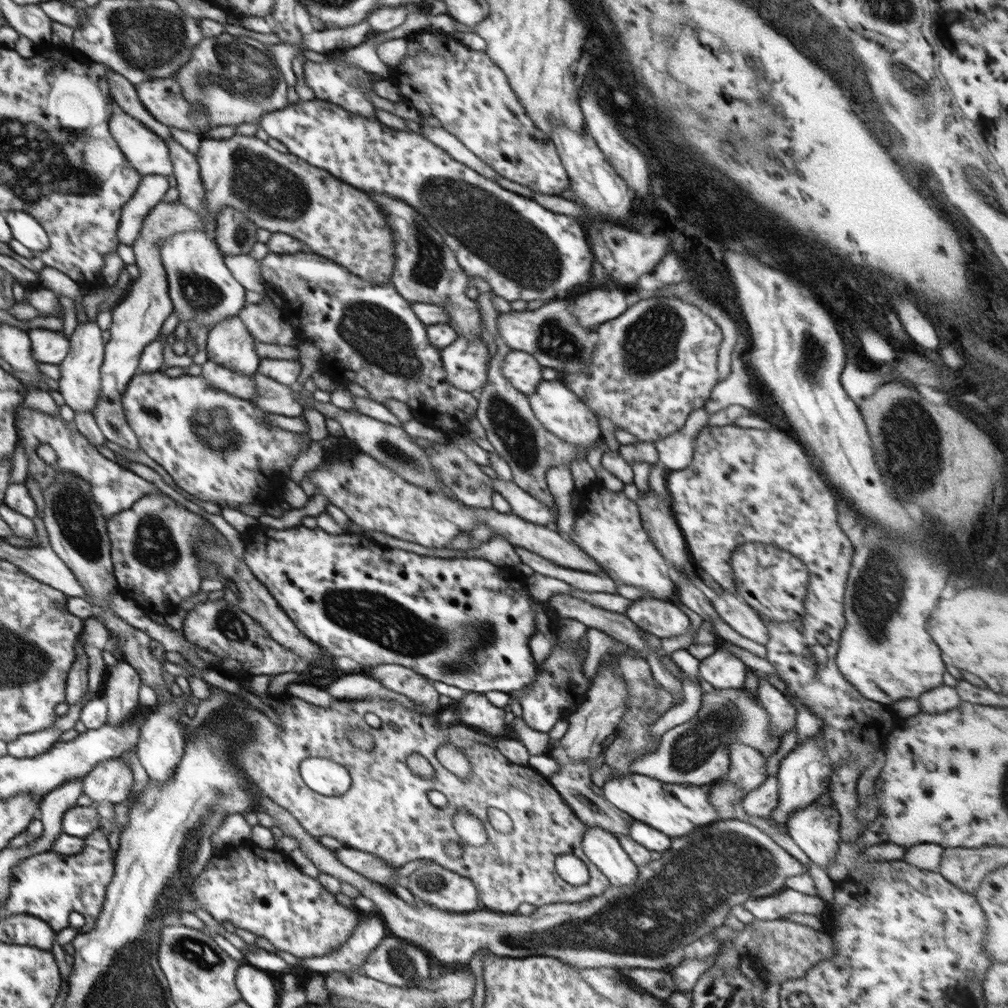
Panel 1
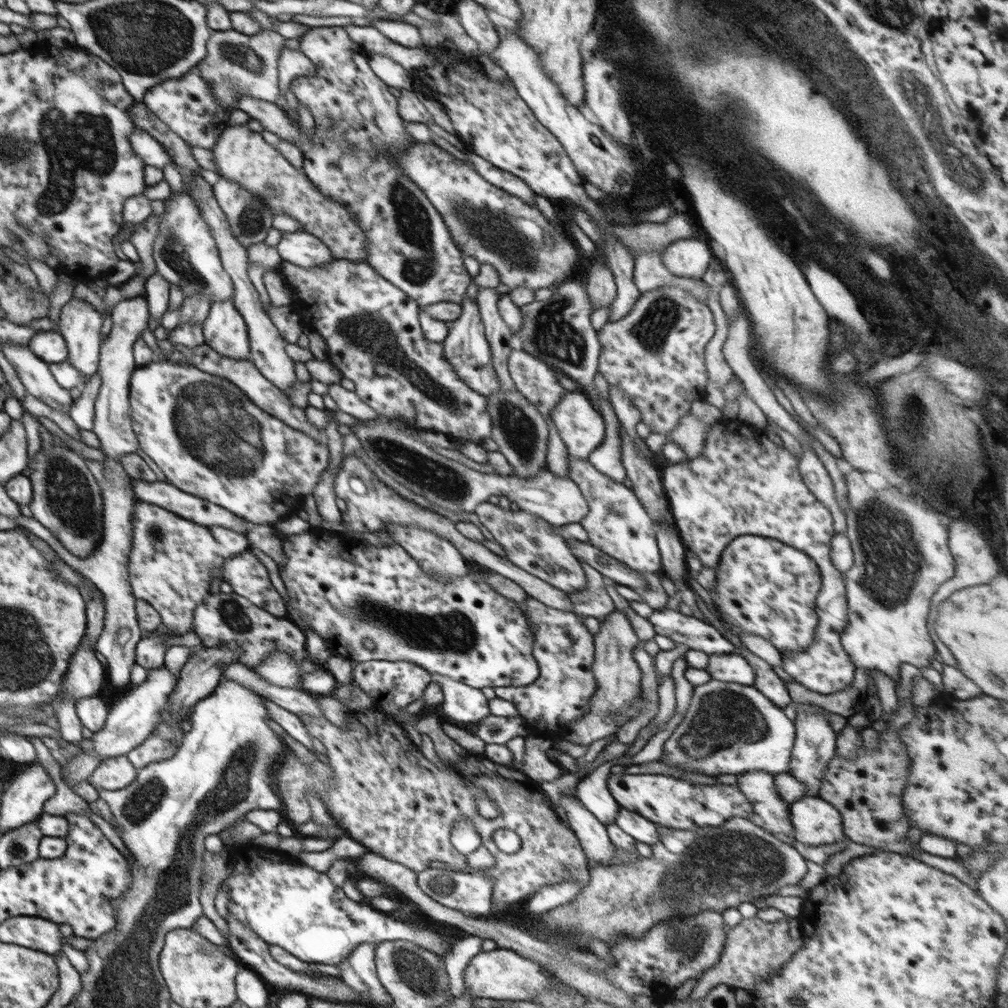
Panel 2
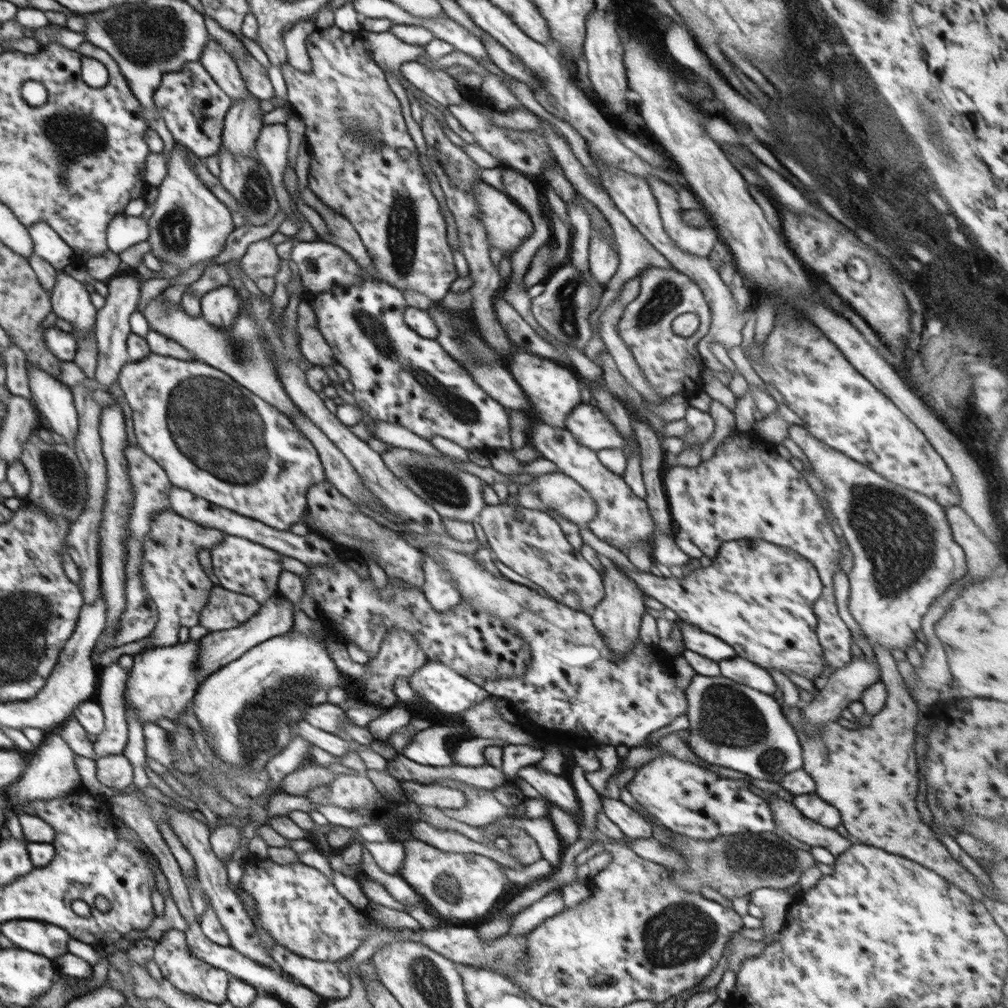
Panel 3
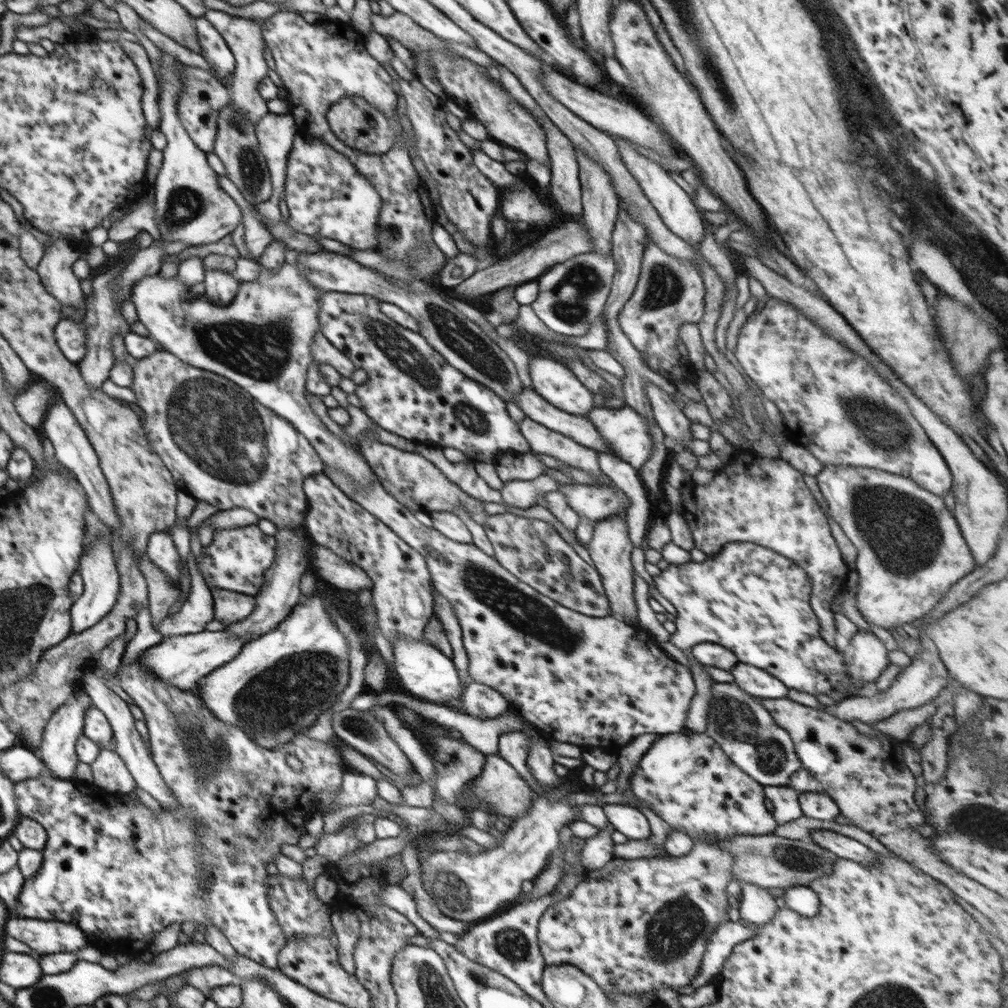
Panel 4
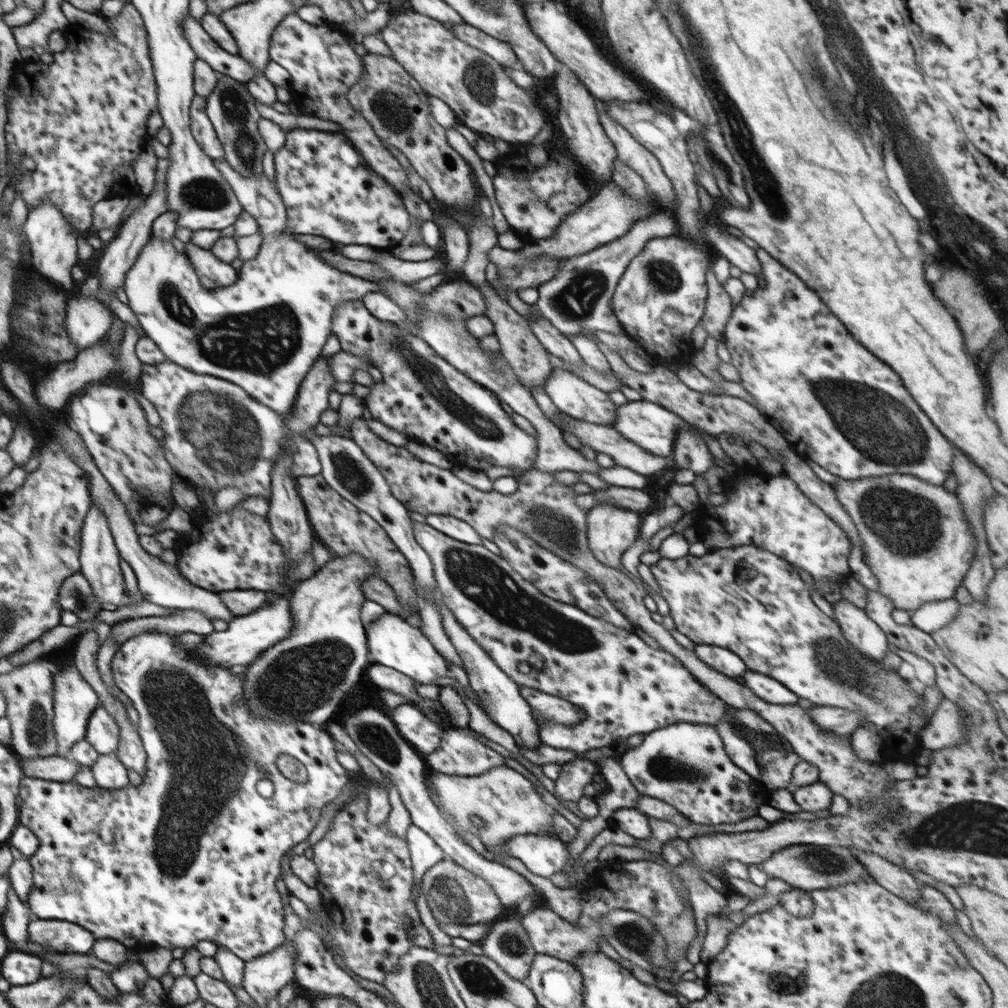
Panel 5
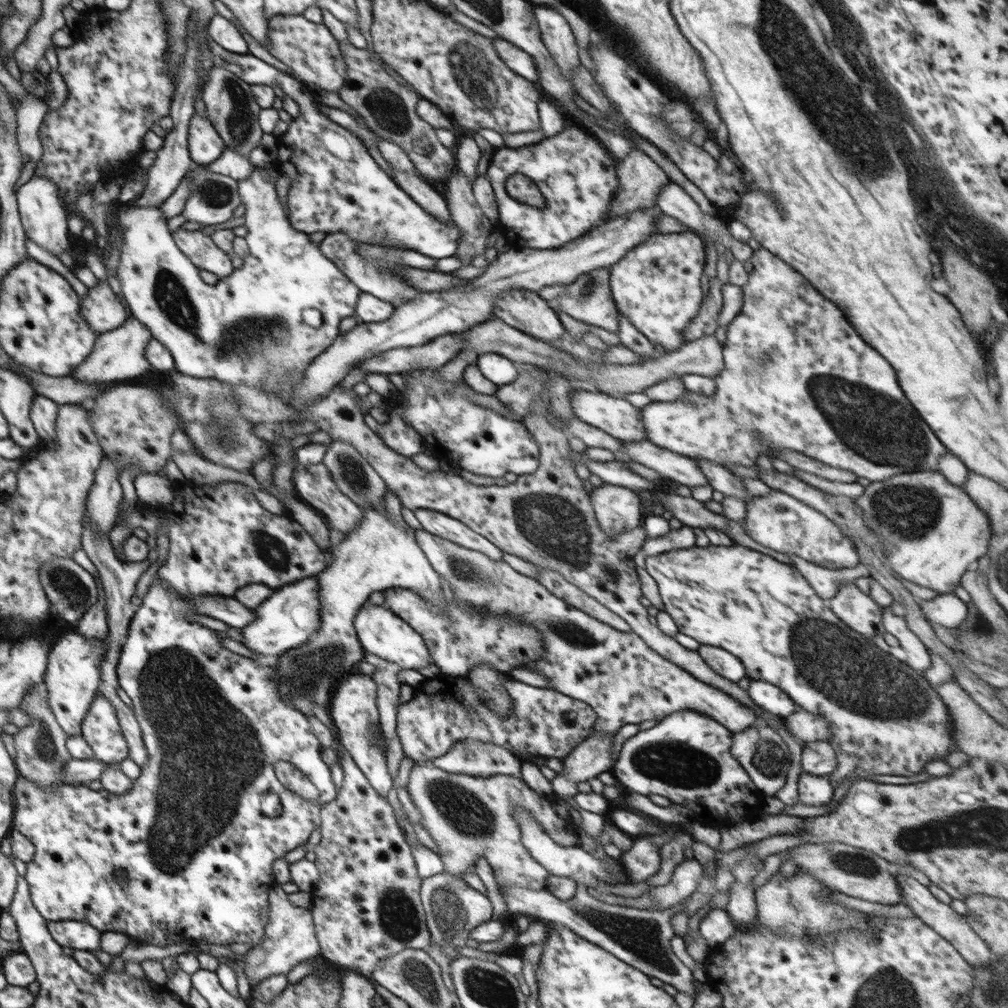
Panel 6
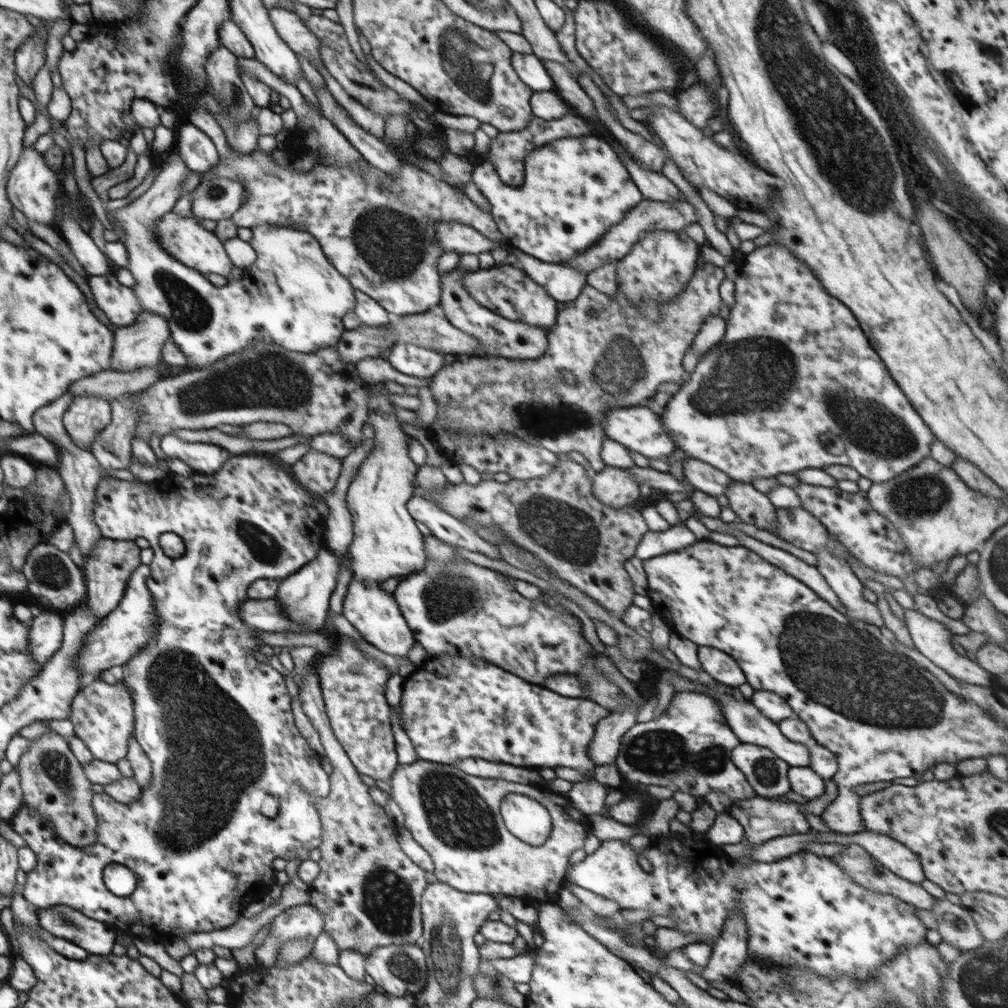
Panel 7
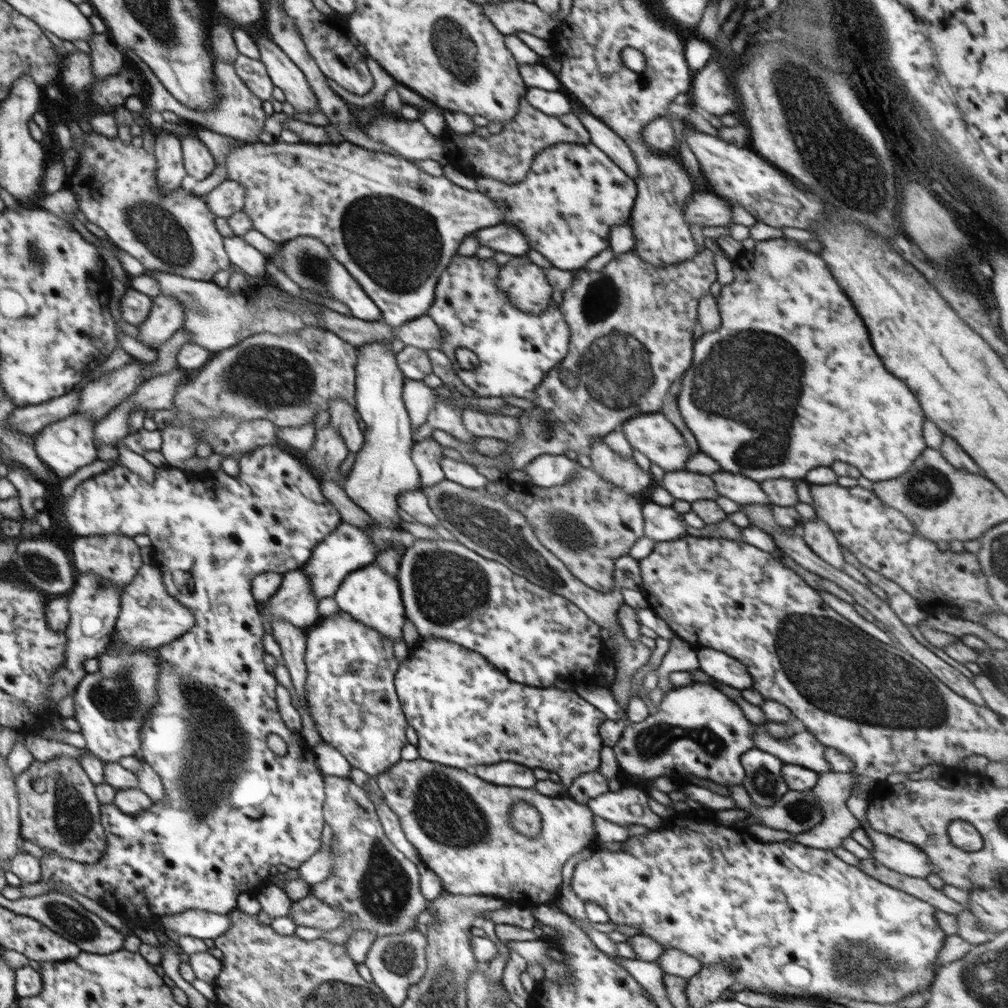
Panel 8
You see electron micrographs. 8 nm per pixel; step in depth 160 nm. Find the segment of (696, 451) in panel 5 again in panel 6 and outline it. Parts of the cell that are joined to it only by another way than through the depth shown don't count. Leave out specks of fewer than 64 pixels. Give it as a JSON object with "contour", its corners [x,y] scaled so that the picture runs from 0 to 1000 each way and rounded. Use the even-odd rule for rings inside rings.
{"contour":[[[689,455],[694,463],[694,467],[698,468],[701,478],[706,481],[707,486],[716,488],[719,492],[728,492],[737,496],[741,500],[750,492],[744,491],[738,481],[734,479],[734,475],[724,469],[720,463],[710,460],[706,457],[698,455]]]}

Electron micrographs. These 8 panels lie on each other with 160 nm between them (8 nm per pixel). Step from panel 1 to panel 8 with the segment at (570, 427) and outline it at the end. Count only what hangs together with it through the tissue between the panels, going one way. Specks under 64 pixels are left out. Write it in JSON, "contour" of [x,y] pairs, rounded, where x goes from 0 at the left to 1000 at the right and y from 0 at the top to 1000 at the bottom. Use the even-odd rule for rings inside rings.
{"contour":[[[780,236],[750,239],[747,248],[737,247],[735,250],[750,250],[750,274],[752,274],[750,315],[744,313],[744,308],[748,304],[746,288],[744,288],[744,292],[740,288],[740,292],[736,294],[734,288],[730,286],[734,282],[724,281],[716,284],[714,295],[710,297],[715,314],[714,324],[708,329],[698,330],[694,336],[688,339],[688,358],[676,376],[677,386],[672,392],[673,407],[675,407],[681,423],[690,433],[694,446],[700,452],[704,452],[706,456],[710,456],[716,467],[735,470],[753,479],[764,474],[798,475],[806,464],[810,464],[812,461],[822,463],[830,457],[847,461],[857,474],[861,474],[865,478],[879,477],[897,470],[920,443],[916,432],[919,413],[915,402],[898,379],[879,367],[874,355],[866,346],[862,327],[857,323],[858,320],[844,297],[837,292],[830,277],[823,272],[823,267],[819,266],[819,259],[815,258],[812,252],[802,250],[800,246],[793,244],[792,240]]]}

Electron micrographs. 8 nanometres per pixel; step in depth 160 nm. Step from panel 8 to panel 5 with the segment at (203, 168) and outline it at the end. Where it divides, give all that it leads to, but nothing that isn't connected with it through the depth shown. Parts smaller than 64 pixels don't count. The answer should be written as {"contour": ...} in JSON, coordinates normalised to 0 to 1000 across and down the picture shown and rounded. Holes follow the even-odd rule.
{"contour":[[[193,94],[188,104],[188,127],[196,145],[208,157],[221,157],[222,150],[212,129],[211,123],[204,111],[205,96]]]}

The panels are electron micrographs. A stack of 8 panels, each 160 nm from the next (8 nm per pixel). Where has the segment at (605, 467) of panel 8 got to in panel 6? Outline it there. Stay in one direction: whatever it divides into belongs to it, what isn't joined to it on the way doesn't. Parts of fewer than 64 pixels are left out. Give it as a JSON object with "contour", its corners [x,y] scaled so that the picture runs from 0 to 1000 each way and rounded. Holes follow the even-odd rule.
{"contour":[[[599,479],[590,483],[585,491],[593,520],[603,532],[611,532],[636,520],[636,495],[627,485]]]}

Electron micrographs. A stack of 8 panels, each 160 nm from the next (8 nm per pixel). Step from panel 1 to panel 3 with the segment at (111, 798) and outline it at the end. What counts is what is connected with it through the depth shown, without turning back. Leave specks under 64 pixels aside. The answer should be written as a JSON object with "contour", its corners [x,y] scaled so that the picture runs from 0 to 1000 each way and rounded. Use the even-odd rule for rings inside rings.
{"contour":[[[121,747],[102,750],[94,757],[95,770],[103,780],[123,786],[134,773],[131,757]]]}

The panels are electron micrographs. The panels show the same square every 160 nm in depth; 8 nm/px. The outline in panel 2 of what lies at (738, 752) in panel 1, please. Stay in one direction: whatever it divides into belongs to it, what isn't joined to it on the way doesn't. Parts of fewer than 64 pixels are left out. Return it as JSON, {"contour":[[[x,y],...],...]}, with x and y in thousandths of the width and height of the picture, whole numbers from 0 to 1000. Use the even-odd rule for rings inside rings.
{"contour":[[[745,764],[731,769],[731,781],[742,792],[748,807],[758,813],[756,821],[768,828],[789,831],[784,813],[784,799],[771,788],[767,769],[757,764]]]}

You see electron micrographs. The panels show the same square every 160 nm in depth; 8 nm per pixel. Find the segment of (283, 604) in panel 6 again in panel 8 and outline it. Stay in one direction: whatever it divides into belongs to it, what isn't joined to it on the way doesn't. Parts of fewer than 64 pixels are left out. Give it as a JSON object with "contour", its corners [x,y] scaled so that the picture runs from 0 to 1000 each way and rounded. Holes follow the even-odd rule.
{"contour":[[[339,517],[331,528],[313,542],[310,552],[300,562],[301,567],[308,573],[312,593],[315,596],[318,593],[330,592],[343,571],[371,559],[373,550],[375,548],[372,547],[372,540],[362,525]]]}

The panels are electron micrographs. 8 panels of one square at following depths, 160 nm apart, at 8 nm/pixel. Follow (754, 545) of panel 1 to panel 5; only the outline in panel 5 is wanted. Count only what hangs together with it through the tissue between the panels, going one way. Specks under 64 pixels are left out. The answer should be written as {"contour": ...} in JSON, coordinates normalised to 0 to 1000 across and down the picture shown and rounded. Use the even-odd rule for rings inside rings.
{"contour":[[[742,541],[736,542],[736,544],[732,542],[732,544],[724,543],[720,544],[720,546],[714,545],[714,548],[708,548],[708,550],[700,549],[694,554],[687,552],[686,550],[679,552],[679,554],[672,554],[671,556],[656,554],[653,559],[645,563],[652,579],[654,579],[655,587],[659,595],[665,600],[664,610],[670,617],[671,625],[679,629],[679,631],[682,631],[687,637],[689,637],[691,640],[706,639],[706,641],[724,643],[728,649],[732,649],[732,652],[740,659],[743,665],[754,667],[754,669],[758,671],[764,671],[764,673],[768,673],[768,675],[772,675],[774,679],[778,679],[782,685],[788,687],[789,690],[803,694],[809,701],[825,700],[842,704],[844,707],[853,707],[856,710],[856,716],[853,722],[861,722],[861,724],[865,724],[865,726],[869,726],[869,728],[875,728],[875,724],[877,724],[877,728],[879,728],[879,726],[891,726],[891,734],[897,736],[897,740],[901,742],[901,748],[903,748],[903,742],[911,738],[911,734],[913,734],[913,739],[915,740],[915,722],[921,720],[923,712],[923,710],[916,708],[916,706],[912,704],[913,700],[915,700],[915,694],[917,694],[916,688],[912,688],[912,687],[904,681],[904,677],[894,673],[890,666],[877,664],[876,657],[863,656],[863,654],[857,652],[855,648],[850,647],[836,632],[833,620],[823,614],[823,612],[812,604],[812,601],[806,597],[804,585],[802,585],[800,577],[796,575],[794,569],[788,564],[788,562],[780,555],[774,554],[751,542]]]}

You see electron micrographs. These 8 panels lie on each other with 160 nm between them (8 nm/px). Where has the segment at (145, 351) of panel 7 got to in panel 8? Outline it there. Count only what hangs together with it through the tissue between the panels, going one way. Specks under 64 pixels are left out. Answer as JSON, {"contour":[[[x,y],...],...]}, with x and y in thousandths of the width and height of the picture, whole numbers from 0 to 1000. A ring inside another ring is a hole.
{"contour":[[[164,292],[153,295],[152,301],[145,319],[136,323],[136,337],[143,343],[156,347],[183,323],[183,307],[174,296]]]}

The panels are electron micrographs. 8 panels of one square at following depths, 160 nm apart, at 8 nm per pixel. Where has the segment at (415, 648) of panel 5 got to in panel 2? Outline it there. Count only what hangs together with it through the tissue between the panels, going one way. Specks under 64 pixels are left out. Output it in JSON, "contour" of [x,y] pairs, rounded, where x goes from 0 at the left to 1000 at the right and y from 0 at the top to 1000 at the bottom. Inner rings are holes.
{"contour":[[[430,668],[428,677],[435,679],[439,687],[438,704],[441,707],[441,711],[468,720],[486,709],[485,694],[476,684],[452,677],[444,671]]]}

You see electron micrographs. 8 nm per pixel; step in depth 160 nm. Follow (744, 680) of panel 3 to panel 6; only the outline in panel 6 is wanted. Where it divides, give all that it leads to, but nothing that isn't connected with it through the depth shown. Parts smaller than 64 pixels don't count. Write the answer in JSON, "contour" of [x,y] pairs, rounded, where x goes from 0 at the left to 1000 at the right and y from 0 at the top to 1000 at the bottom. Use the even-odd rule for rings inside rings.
{"contour":[[[744,677],[742,687],[752,701],[758,700],[758,704],[762,704],[766,708],[782,710],[790,704],[786,692],[762,677]]]}

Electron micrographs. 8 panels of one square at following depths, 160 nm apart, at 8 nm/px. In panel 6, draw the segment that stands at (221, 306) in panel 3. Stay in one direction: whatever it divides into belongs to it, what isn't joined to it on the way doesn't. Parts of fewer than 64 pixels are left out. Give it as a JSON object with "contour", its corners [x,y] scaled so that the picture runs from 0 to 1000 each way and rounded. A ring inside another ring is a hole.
{"contour":[[[178,226],[171,236],[177,247],[197,267],[208,269],[216,276],[222,276],[233,267],[228,252],[220,249],[210,236],[197,229]]]}

